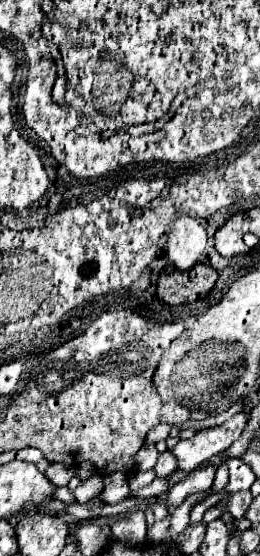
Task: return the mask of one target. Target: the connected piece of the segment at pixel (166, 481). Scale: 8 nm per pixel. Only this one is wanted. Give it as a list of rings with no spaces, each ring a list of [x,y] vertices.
[[[164,476],[164,478],[156,478],[150,486],[142,488],[140,492],[130,492],[130,496],[138,496],[138,498],[150,498],[150,496],[160,496],[164,492],[168,492],[170,488],[170,478]]]

